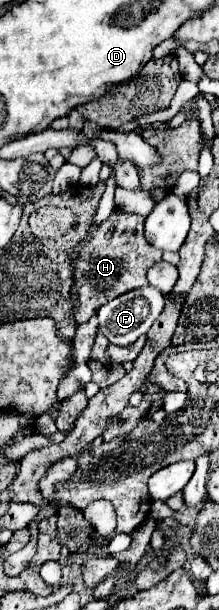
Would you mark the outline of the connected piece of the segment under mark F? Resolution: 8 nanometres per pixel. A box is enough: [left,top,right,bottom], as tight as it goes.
[99,286,165,346]

